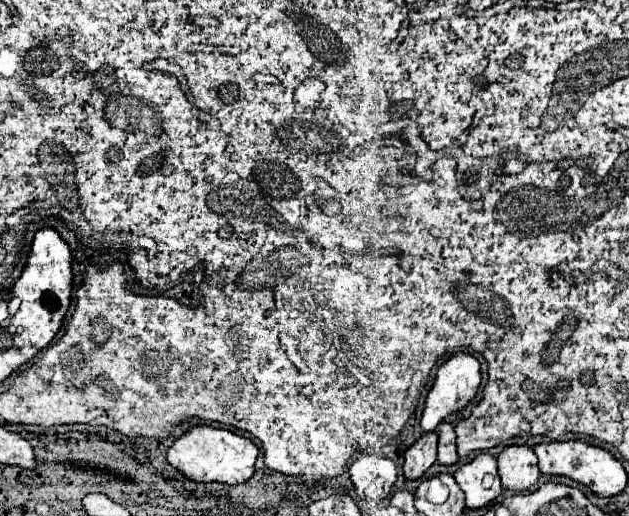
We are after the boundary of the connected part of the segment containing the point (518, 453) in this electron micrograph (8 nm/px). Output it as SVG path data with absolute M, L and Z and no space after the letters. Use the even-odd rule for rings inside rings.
M527 445L505 447L503 453L497 457L497 465L503 487L517 493L527 491L531 485L537 483L541 475L537 467L537 455Z

